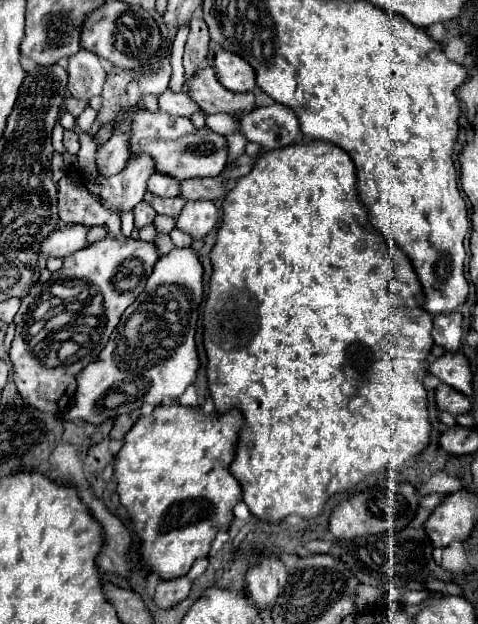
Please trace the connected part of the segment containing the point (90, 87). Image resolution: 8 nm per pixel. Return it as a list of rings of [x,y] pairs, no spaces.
[[[79,50],[69,58],[69,92],[77,100],[91,100],[101,94],[107,72],[101,60],[87,50]]]

